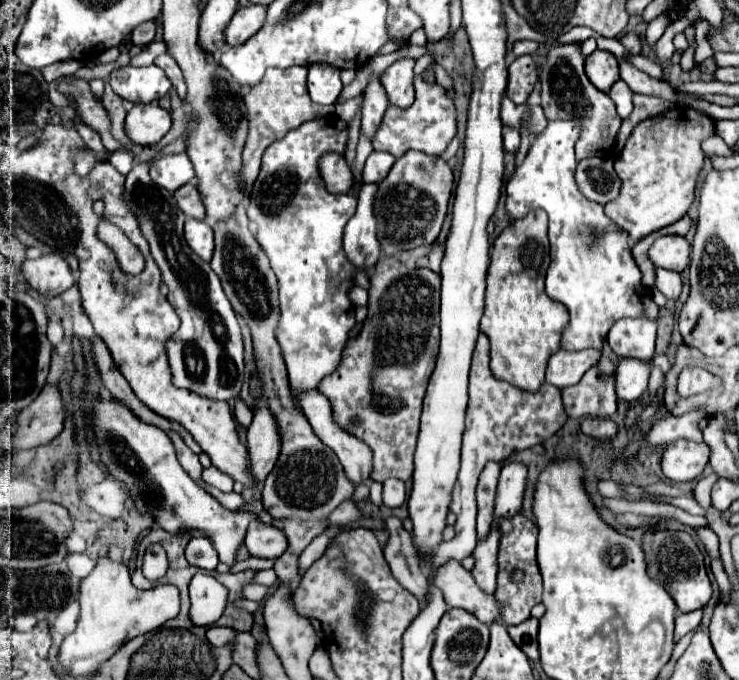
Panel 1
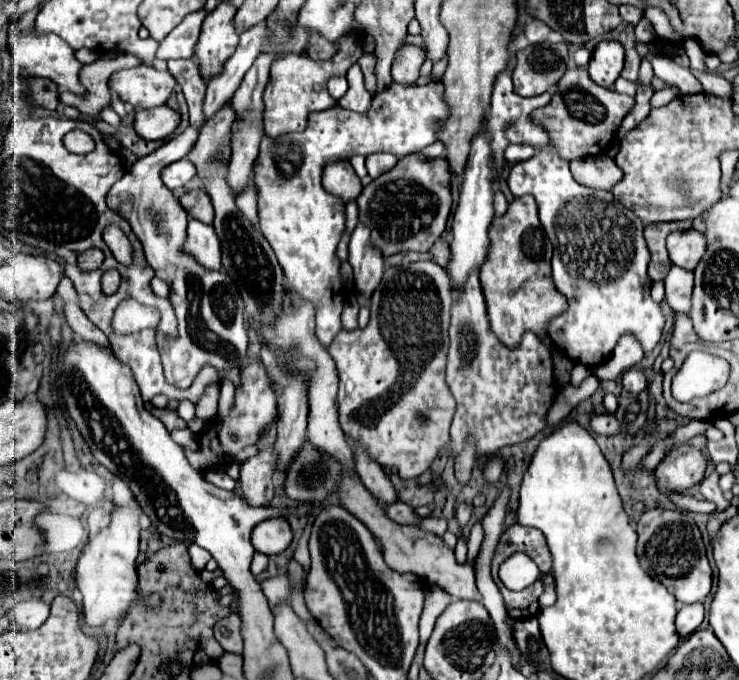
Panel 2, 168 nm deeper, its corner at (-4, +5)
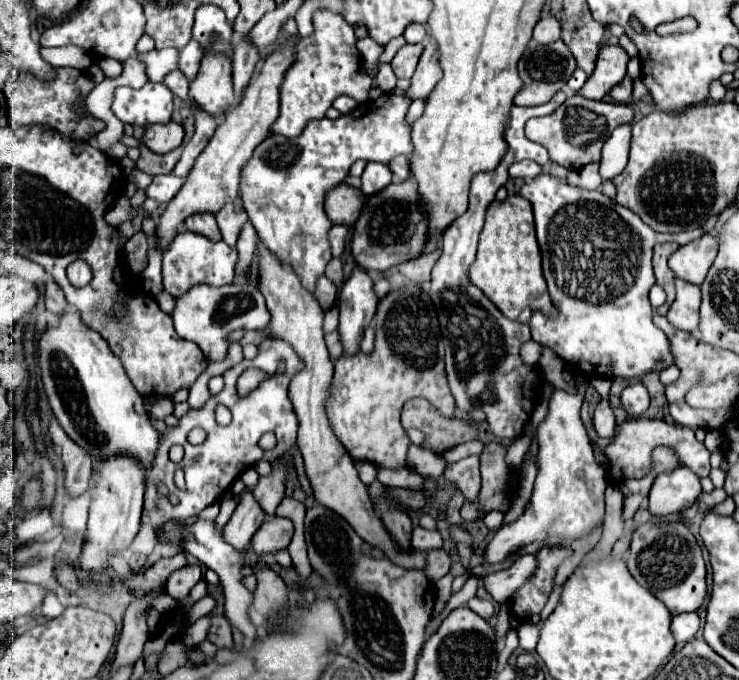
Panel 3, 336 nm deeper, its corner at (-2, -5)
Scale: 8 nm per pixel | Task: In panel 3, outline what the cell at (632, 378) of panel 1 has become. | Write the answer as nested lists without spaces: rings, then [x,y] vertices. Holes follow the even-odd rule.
[[[635,383],[623,389],[621,403],[629,415],[641,415],[649,407],[649,393],[643,383]]]

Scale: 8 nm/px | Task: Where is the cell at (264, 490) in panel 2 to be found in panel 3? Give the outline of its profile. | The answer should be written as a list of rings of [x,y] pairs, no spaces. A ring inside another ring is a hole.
[[[245,491],[239,499],[239,505],[225,525],[223,533],[227,543],[231,543],[239,551],[247,551],[251,537],[257,533],[261,523],[265,521],[265,513],[251,491]]]

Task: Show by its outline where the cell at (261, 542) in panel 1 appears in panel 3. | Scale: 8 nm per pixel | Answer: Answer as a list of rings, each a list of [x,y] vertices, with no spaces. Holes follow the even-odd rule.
[[[275,515],[275,517],[269,517],[259,527],[259,531],[253,535],[251,549],[257,555],[283,551],[291,543],[291,537],[293,537],[293,523],[291,523],[291,519]]]

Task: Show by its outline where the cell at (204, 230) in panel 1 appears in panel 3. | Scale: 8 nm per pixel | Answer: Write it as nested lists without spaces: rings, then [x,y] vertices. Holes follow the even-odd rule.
[[[183,231],[175,235],[175,239],[163,251],[163,287],[167,293],[175,297],[187,291],[187,287],[193,287],[195,283],[227,285],[233,283],[235,279],[235,267],[237,267],[237,251],[229,247],[225,241],[215,243],[199,233]]]

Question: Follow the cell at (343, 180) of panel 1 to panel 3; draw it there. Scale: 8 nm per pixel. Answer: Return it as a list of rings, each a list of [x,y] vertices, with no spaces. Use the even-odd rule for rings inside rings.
[[[339,183],[325,195],[325,211],[335,225],[353,225],[365,203],[363,191]]]

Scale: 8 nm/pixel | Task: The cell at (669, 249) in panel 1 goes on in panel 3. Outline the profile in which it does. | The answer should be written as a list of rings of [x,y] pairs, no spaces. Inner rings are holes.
[[[703,235],[701,239],[691,241],[685,247],[679,247],[669,257],[669,267],[675,273],[675,277],[697,285],[703,281],[703,275],[707,275],[707,269],[711,267],[715,255],[717,239]]]

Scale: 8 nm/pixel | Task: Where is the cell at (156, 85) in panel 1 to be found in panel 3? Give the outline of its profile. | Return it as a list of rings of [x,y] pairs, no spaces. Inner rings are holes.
[[[147,81],[141,89],[117,87],[111,109],[123,123],[167,123],[173,113],[173,95],[163,83],[151,81]]]

